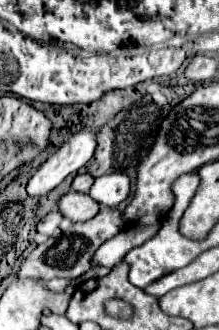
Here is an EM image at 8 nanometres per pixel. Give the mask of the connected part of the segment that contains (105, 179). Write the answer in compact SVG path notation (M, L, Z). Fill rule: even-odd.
M121 172L95 178L95 184L89 190L91 198L103 206L119 206L121 202L127 200L129 192L131 192L131 180L127 174Z

